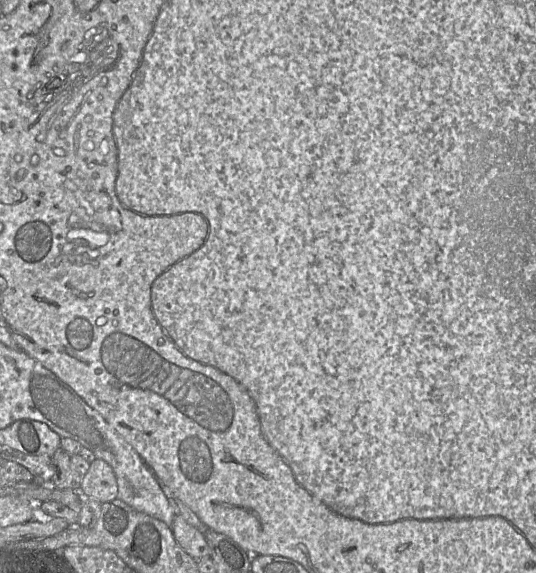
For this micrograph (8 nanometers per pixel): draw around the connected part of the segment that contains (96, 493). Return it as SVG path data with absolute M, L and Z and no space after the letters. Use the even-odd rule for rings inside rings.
M98 458L89 465L81 481L80 494L85 499L94 499L102 504L116 499L118 485L112 467Z

